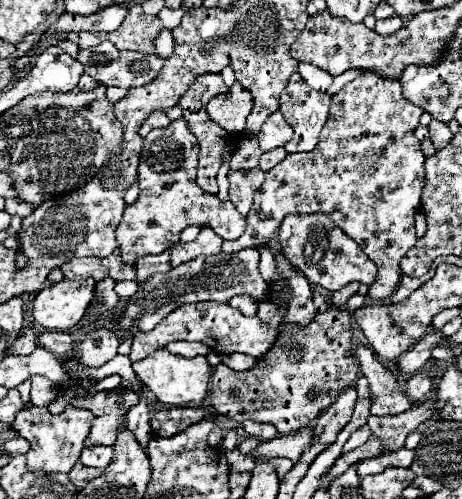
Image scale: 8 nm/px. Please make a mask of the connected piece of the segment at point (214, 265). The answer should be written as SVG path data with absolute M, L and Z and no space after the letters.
M247 248L235 254L219 252L215 256L197 256L195 260L189 260L185 264L179 264L177 268L171 268L169 272L155 274L147 280L145 288L139 286L133 298L125 304L121 314L111 316L119 322L119 330L125 334L131 330L131 324L137 322L139 332L153 330L167 314L171 314L175 308L181 308L185 304L193 302L229 302L237 294L249 294L255 296L255 300L265 300L267 296L267 282L259 274L259 252L255 248Z

